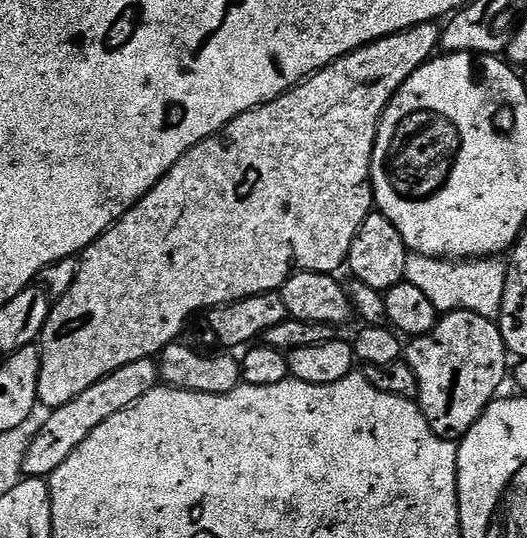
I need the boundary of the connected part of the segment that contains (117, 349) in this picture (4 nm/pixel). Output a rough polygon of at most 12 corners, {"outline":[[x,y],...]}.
{"outline":[[439,23],[194,145],[79,257],[66,406],[195,312],[336,274]]}

